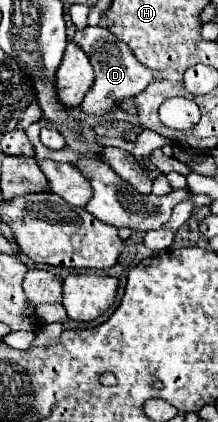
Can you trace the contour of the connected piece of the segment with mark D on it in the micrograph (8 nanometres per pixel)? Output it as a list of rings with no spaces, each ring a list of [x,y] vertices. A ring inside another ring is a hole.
[[[85,27],[81,31],[75,33],[73,39],[89,57],[93,69],[95,69],[95,83],[89,89],[89,93],[85,95],[83,103],[81,103],[81,111],[83,113],[91,113],[91,115],[105,115],[111,111],[111,107],[123,99],[135,97],[137,93],[141,93],[151,81],[155,81],[157,73],[151,71],[149,67],[141,65],[131,49],[127,47],[127,43],[119,41],[107,27]]]

